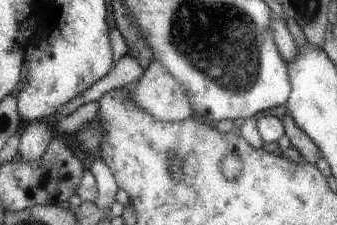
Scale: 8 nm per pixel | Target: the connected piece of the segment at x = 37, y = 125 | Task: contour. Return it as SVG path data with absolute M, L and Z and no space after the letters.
M28 122L27 126L23 128L18 158L29 163L41 159L55 134L56 132L49 130L47 124L43 122Z

